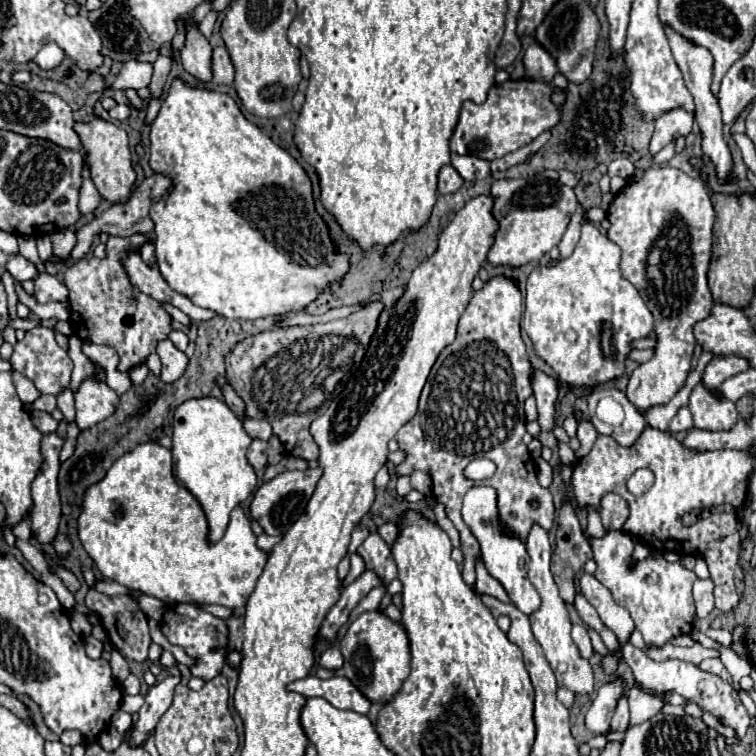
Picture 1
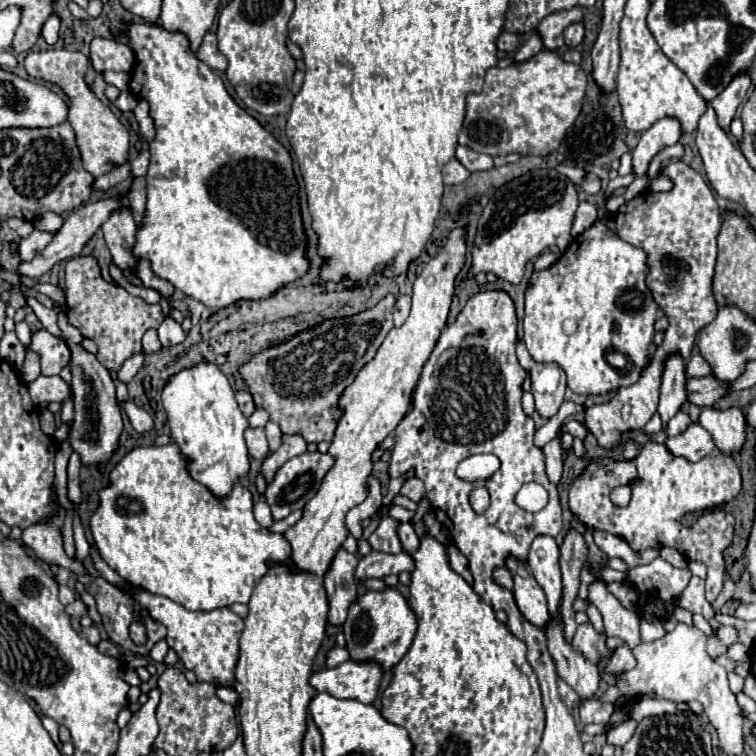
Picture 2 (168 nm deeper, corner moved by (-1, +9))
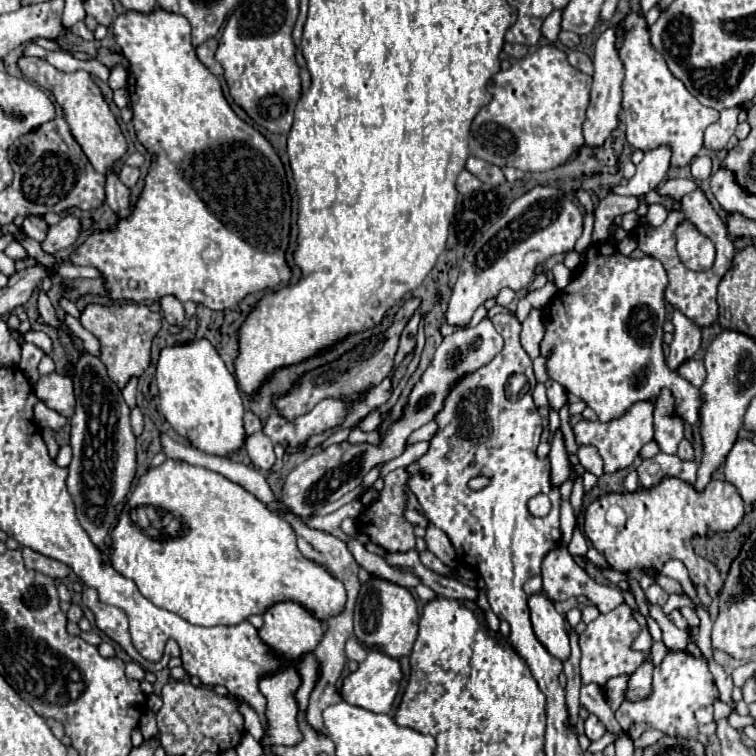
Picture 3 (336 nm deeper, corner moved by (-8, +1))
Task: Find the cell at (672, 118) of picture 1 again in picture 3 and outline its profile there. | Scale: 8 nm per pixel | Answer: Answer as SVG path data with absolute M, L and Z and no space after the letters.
M666 146L648 150L644 154L644 160L636 166L636 174L628 180L628 184L624 188L614 188L614 192L622 196L642 196L650 190L656 190L668 174L670 156L672 152Z

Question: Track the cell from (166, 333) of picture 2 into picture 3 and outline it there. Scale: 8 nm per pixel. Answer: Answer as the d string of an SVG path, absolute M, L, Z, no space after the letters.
M174 296L160 298L160 308L162 308L162 314L168 322L172 322L172 324L184 322L184 306L178 298L174 298Z

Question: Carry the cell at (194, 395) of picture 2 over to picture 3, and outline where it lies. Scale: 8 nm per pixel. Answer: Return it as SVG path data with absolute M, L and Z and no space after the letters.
M206 338L162 348L156 364L156 382L160 390L160 412L194 448L214 456L226 456L242 448L246 438L242 396L234 376Z

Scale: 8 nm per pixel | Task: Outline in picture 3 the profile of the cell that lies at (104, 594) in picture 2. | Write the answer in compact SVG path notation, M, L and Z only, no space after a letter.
M84 588L84 592L82 592L82 602L92 610L92 614L94 614L94 618L96 618L98 630L102 630L104 634L108 634L114 642L118 642L118 644L128 652L128 656L130 656L134 662L138 662L144 670L148 670L148 672L158 672L158 670L162 670L162 668L168 666L170 658L180 656L178 644L176 644L174 640L168 640L166 650L164 650L164 656L162 656L160 662L148 662L148 660L144 660L144 658L136 652L136 648L132 646L132 642L130 642L128 616L126 616L120 608L102 604L102 602L98 600L98 592L92 590L92 588Z

